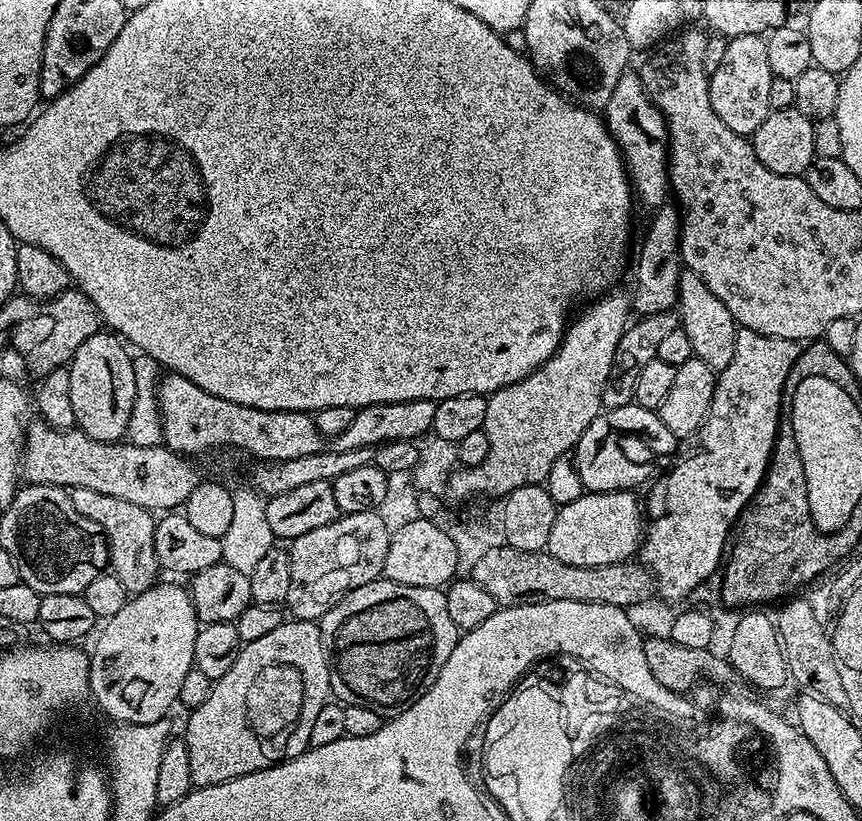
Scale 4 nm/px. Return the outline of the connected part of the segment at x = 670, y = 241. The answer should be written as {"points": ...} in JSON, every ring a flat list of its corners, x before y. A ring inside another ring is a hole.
{"points":[[666,202,661,208,655,209,651,216,652,225,640,244,640,261,636,264,636,289,630,292,630,308,637,317,671,312,677,307,680,298,680,209,675,203]]}

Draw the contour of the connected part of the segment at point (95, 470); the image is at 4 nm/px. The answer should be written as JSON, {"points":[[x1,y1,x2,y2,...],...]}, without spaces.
{"points":[[43,422,35,423,36,424,29,423,27,425,24,433,24,439,22,441,22,476,27,483,55,484,57,488,62,488,65,490,71,490,73,488,98,490,98,494,114,494,114,498,122,498,126,502,134,502,138,506,142,506,143,508,146,508,152,512,170,512,184,504,186,498,188,498,191,491,194,490,194,486,196,486,200,481,200,474,197,474,195,468,188,461,186,461,189,459,186,459,183,455,172,451,170,448,165,448,162,444,156,446,138,446,137,444,131,442,102,442,101,440,90,438,86,433,80,431,80,429,75,426,63,429,54,428,51,424,46,424]]}

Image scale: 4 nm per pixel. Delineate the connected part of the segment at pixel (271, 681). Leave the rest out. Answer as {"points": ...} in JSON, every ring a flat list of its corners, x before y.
{"points":[[285,619,278,630,270,630,270,634,258,638,258,642,243,645,230,670,213,683,206,702,187,713,188,725,184,728,182,739,189,754,193,785,205,788,211,784,221,784,239,776,254,774,263,768,273,768,283,760,293,760,307,752,314,717,330,700,329,671,328,654,324,639,320,637,320,625,311,620]]}

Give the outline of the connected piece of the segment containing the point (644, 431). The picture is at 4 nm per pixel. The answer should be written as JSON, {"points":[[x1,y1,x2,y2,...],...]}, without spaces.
{"points":[[633,402,601,411,600,415,594,418,594,422,586,426,586,434,582,434,582,438,577,442,574,459,578,478,582,478,585,492,626,492,636,490,639,484,647,485,657,473,667,469,677,448,678,437,670,434,670,430,666,430,659,411,643,408]]}

